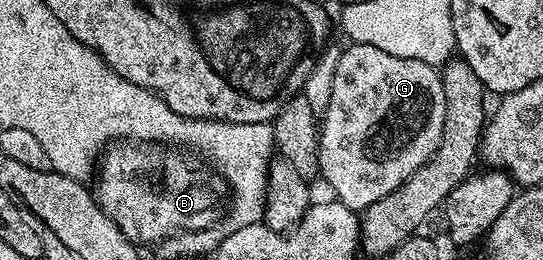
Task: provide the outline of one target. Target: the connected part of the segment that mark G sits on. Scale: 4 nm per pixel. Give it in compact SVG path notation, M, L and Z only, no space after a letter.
M351 43L333 63L333 89L328 108L322 113L319 132L319 175L331 186L338 202L356 213L396 191L417 169L435 155L443 139L445 89L440 72L425 61L393 57L373 45Z

